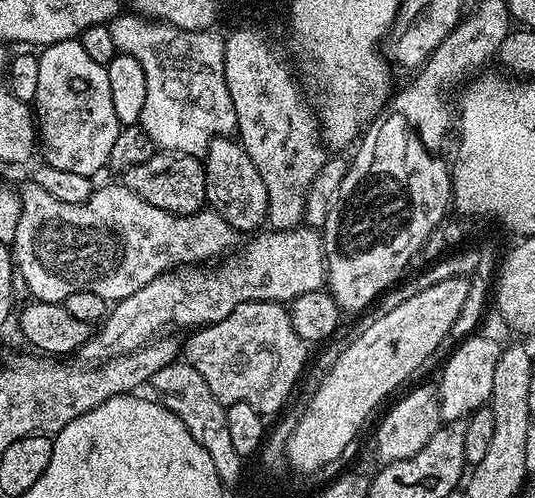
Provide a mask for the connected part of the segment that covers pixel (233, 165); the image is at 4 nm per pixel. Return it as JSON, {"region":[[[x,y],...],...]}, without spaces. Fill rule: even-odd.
{"region":[[[231,136],[214,138],[202,163],[210,209],[216,210],[237,232],[258,231],[267,222],[269,192],[265,192],[265,180],[253,168],[253,160],[249,160],[249,152],[245,152],[242,142]]]}

